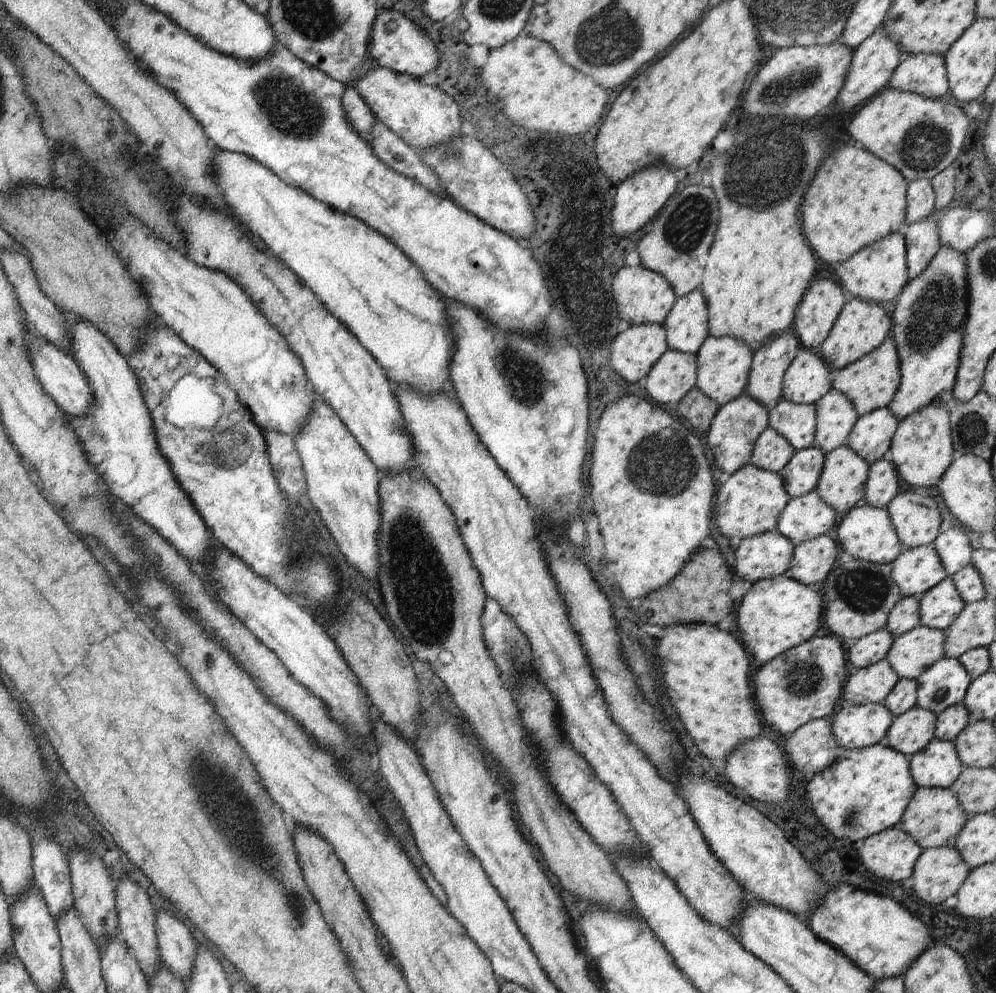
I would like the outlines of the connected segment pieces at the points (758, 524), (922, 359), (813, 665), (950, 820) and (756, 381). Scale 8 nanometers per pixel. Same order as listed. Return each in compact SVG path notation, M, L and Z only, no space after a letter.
M752 463L732 473L716 493L716 524L728 538L750 537L776 530L777 518L782 514L791 496L786 492L782 477L765 471Z
M945 245L944 247L940 247L936 256L930 261L930 264L920 273L920 276L917 276L913 281L906 283L903 286L903 292L898 298L898 301L894 303L894 311L892 312L891 319L891 337L895 342L897 353L900 361L900 372L901 379L898 390L894 395L894 398L888 404L888 408L890 412L898 419L905 419L907 416L910 416L913 412L920 410L920 408L924 408L928 405L934 405L936 403L946 405L947 402L953 398L953 388L956 382L956 375L959 365L960 351L963 348L963 330L964 325L966 324L967 319L967 308L968 308L969 294L967 291L967 264L965 259L965 253L960 252L959 250L953 249Z
M823 634L762 664L753 676L753 684L763 722L783 735L793 733L808 721L832 717L849 676L846 650L839 638Z
M918 787L902 815L902 820L895 827L909 834L923 849L952 848L969 818L952 789Z
M791 329L767 340L753 353L746 393L768 410L783 398L783 376L799 347L797 335Z

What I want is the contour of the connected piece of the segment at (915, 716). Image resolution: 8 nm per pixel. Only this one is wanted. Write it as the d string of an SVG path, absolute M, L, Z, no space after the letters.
M912 707L894 717L884 738L886 746L907 756L915 755L934 737L937 715L922 707Z

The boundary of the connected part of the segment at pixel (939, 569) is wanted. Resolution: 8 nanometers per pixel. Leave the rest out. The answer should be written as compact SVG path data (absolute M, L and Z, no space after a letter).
M934 543L906 549L891 565L892 580L904 597L919 597L947 577Z

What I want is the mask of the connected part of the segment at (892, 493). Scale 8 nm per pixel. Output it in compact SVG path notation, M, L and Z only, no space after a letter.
M885 459L870 465L865 486L868 505L881 509L888 506L888 503L898 494L898 475L896 474L894 464Z

